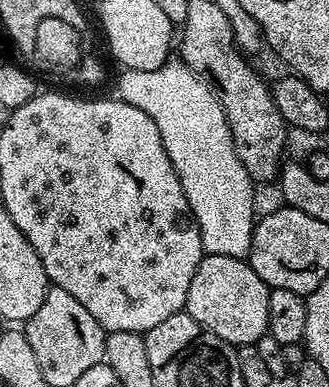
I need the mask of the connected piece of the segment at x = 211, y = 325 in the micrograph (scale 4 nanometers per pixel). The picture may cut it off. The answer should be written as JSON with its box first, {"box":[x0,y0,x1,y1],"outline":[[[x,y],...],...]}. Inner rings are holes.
{"box":[184,254,269,345],"outline":[[[205,254],[199,262],[199,270],[195,270],[195,278],[191,278],[191,290],[187,290],[184,311],[189,313],[190,321],[198,329],[215,334],[231,345],[256,344],[269,331],[269,290],[263,278],[251,270],[248,259]]]}

